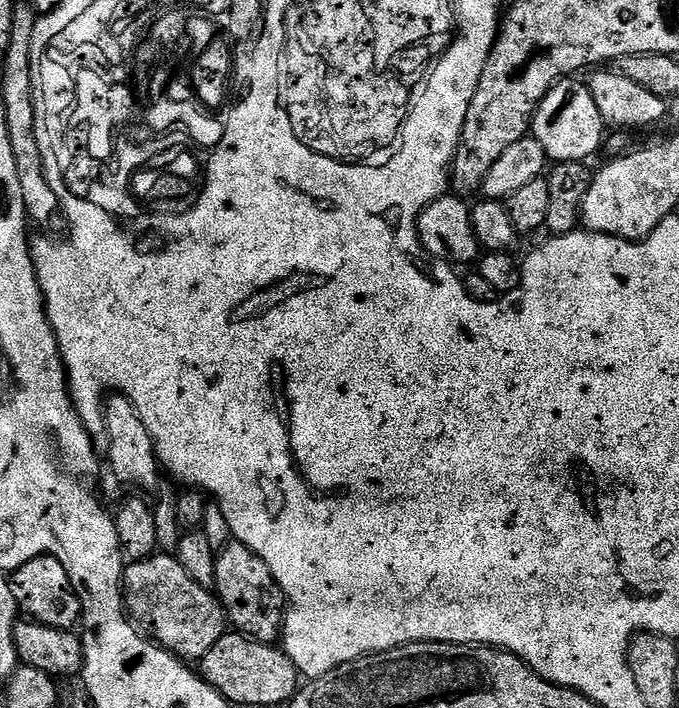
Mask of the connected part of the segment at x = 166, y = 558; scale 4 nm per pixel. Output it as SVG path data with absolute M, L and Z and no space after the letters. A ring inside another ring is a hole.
M157 554L150 556L146 560L131 561L124 570L124 607L131 619L135 621L141 629L146 630L147 635L155 640L161 648L165 648L167 652L171 652L173 656L179 656L185 662L198 662L206 654L206 650L210 650L210 646L214 646L214 642L218 642L218 638L222 638L226 629L229 627L228 618L224 614L224 607L220 605L220 601L213 589L203 588L190 578L190 574L186 574L186 566L182 566L175 555Z

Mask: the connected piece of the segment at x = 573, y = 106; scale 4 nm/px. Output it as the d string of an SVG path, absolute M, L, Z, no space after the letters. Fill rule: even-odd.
M576 78L558 81L548 91L546 98L542 98L532 120L531 135L542 142L549 161L556 164L591 161L591 156L606 144L606 125L602 114L598 114L598 105L595 104L587 83L579 84L578 81Z

